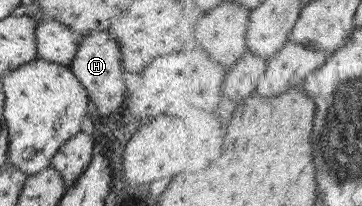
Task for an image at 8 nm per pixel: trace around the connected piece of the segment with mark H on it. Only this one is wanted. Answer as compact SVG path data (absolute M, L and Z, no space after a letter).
M109 30L93 31L87 37L80 40L77 51L73 56L69 71L82 83L86 89L89 102L89 115L94 118L97 123L97 115L99 119L105 117L107 113L111 113L115 107L121 105L123 95L125 95L125 85L121 75L126 75L120 67L120 45L117 40L109 35Z

